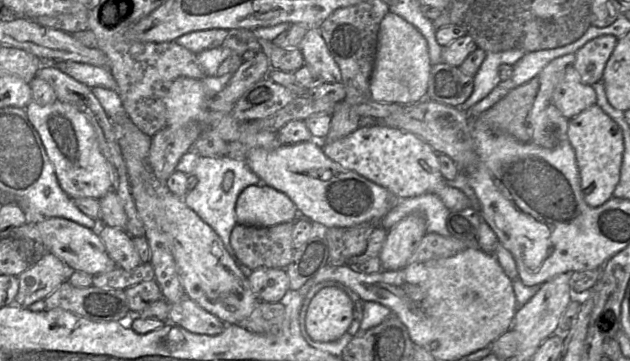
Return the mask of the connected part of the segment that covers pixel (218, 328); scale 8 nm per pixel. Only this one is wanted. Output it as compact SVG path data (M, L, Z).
M188 297L170 304L168 322L179 325L189 332L203 335L218 335L226 326L218 317Z

